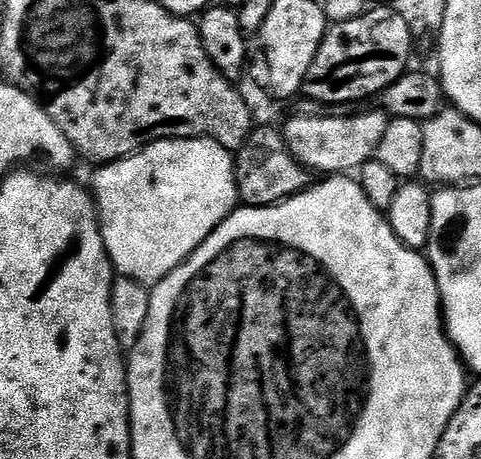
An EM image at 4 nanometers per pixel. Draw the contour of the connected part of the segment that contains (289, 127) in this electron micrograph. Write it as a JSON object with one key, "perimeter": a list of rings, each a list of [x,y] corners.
{"perimeter":[[[365,109],[361,115],[347,117],[329,117],[325,114],[321,116],[305,116],[298,113],[294,114],[293,117],[294,119],[287,120],[285,127],[283,126],[283,136],[287,149],[310,172],[325,171],[321,173],[329,177],[341,177],[346,173],[356,172],[362,165],[374,158],[379,141],[383,139],[387,122],[387,116],[381,109],[376,109],[376,111]]]}

